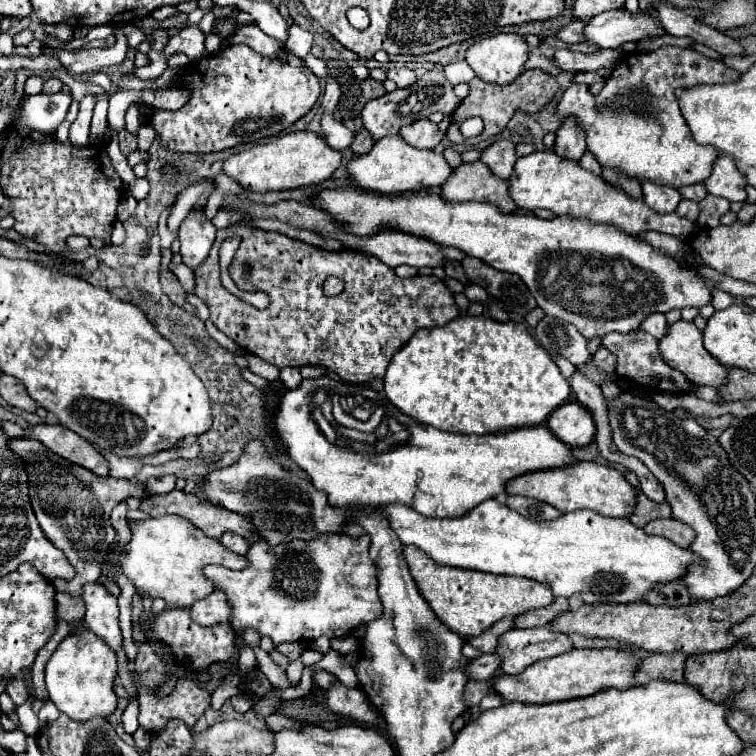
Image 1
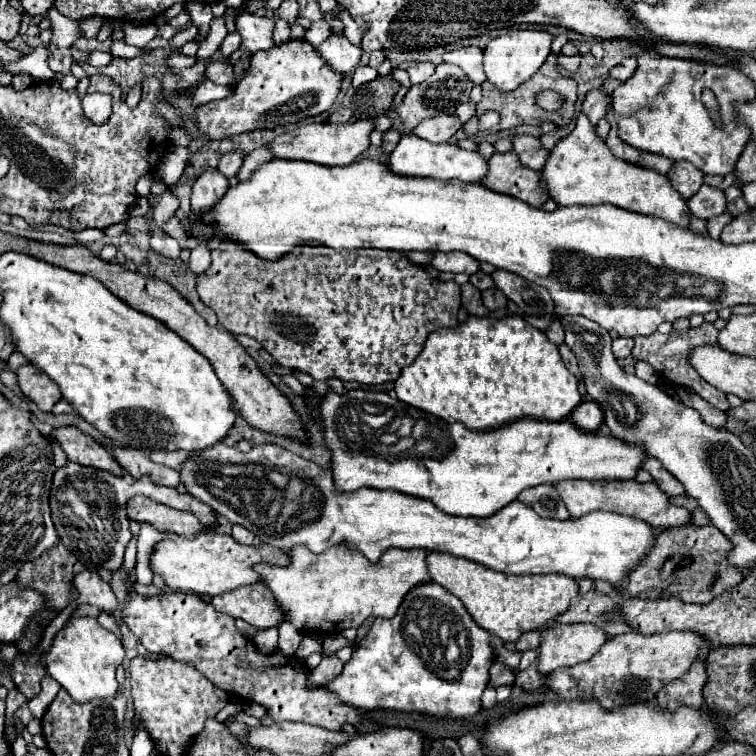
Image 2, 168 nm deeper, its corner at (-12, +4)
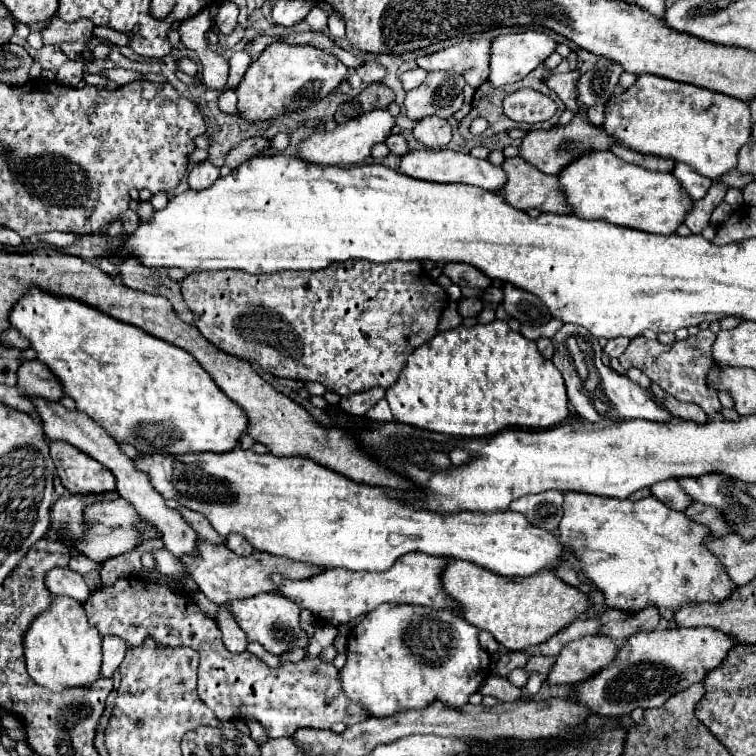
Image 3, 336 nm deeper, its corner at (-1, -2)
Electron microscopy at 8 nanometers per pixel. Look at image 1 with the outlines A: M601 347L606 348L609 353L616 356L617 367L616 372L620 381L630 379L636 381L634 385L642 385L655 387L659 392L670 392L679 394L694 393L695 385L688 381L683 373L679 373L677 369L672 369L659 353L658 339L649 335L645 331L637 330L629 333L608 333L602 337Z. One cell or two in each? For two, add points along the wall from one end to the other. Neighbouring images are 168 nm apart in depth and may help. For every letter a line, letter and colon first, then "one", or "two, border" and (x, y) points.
A: one

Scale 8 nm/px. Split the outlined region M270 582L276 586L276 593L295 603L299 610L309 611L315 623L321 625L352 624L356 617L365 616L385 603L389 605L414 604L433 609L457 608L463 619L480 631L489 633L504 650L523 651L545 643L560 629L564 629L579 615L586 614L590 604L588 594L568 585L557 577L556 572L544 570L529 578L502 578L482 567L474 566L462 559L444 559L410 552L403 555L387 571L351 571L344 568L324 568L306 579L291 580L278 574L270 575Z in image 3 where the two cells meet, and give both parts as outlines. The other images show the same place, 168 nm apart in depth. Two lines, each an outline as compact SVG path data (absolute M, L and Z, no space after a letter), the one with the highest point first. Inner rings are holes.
M410 552L403 555L387 571L351 571L344 568L324 568L320 572L306 579L291 580L278 574L270 575L269 580L276 586L276 593L283 595L290 602L295 603L299 610L309 611L310 616L314 618L315 623L321 625L343 625L352 624L356 617L365 616L370 611L377 609L379 605L385 603L389 605L414 604L433 607L433 609L457 608L448 595L441 588L440 576L446 567L447 559L438 558L421 554L420 552Z
M447 559L440 582L443 592L456 603L463 619L489 633L509 651L523 651L545 643L579 615L586 614L590 604L588 594L568 585L551 570L529 578L508 579L462 559Z

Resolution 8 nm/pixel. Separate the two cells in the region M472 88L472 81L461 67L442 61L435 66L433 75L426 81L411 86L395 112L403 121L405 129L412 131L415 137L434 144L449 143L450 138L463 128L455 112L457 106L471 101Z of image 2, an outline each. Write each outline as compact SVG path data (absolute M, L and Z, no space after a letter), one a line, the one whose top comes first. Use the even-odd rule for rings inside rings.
M440 62L435 66L433 75L423 83L412 85L404 96L400 107L395 110L403 121L405 129L412 131L420 124L420 121L440 115L441 113L455 114L457 106L471 101L473 83L461 67Z
M441 113L420 121L413 129L413 134L430 143L442 144L449 143L450 138L461 128L463 123L456 114Z

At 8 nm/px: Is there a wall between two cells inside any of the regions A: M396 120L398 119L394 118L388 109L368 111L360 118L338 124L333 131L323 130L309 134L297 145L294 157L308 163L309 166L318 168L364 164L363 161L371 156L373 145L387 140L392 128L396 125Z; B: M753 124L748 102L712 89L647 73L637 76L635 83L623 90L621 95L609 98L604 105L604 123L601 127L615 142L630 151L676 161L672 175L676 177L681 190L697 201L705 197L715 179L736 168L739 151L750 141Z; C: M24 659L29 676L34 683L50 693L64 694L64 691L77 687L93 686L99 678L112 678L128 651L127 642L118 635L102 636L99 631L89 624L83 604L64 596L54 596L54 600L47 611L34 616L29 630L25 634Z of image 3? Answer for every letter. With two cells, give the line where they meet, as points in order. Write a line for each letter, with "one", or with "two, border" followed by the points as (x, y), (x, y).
A: one
B: two, border (676, 162), (686, 162), (699, 174), (713, 180)
C: two, border (103, 637), (101, 657), (101, 676)

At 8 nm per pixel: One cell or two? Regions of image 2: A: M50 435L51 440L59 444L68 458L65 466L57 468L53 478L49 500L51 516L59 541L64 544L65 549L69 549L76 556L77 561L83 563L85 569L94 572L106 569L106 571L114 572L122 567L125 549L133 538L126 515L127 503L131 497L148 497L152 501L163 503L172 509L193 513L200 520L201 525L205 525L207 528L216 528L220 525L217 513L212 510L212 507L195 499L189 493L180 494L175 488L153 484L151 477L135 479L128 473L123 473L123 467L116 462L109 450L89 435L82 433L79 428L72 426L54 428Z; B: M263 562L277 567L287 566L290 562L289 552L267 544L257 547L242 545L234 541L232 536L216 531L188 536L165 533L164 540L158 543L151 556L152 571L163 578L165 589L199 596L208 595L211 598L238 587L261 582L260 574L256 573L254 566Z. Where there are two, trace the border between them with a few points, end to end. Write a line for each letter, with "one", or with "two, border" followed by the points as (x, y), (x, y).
A: two, border (67, 462), (71, 460), (78, 464), (107, 470), (116, 475), (123, 473)
B: one

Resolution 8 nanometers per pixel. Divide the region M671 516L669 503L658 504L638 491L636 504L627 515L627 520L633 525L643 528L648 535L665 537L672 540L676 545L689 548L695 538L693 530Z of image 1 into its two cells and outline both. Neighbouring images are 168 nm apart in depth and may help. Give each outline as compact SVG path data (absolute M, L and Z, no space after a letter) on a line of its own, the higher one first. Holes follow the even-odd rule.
M637 492L637 500L634 509L627 515L629 523L638 527L644 528L649 521L658 518L671 518L670 504L667 502L656 503L644 495L642 492Z
M658 518L649 521L643 529L648 535L665 537L684 548L689 548L695 538L691 527L674 518Z

